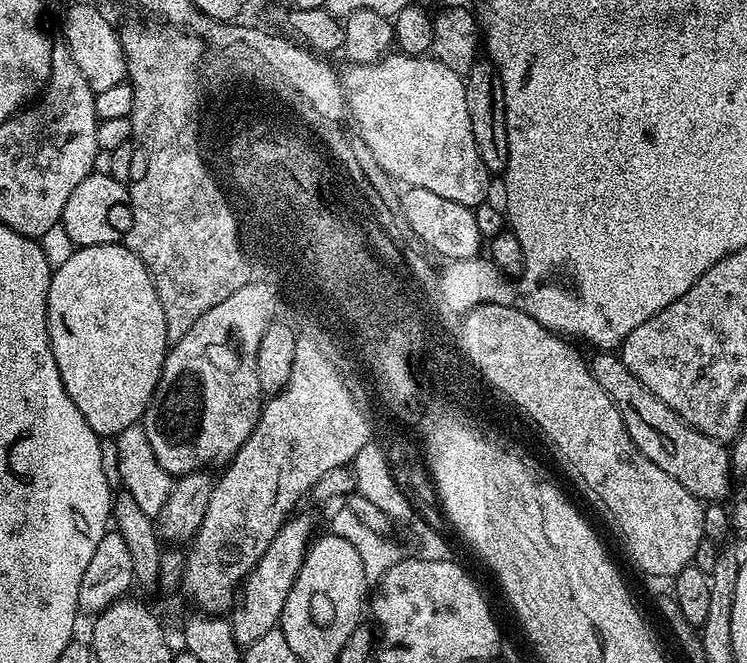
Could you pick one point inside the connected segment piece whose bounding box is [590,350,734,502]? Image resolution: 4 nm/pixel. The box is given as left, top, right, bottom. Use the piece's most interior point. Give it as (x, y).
(702, 464)

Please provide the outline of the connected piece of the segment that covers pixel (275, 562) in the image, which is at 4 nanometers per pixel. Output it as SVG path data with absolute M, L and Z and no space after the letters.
M296 514L285 520L283 526L278 530L278 534L274 534L274 542L270 542L270 546L266 546L262 558L258 558L258 562L250 570L250 574L244 579L243 584L236 589L230 609L230 623L234 638L241 646L258 642L258 638L262 638L262 634L266 634L280 623L286 596L298 576L309 544L314 539L311 518L300 515Z

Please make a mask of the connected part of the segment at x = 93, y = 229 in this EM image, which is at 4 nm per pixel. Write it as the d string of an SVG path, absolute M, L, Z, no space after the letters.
M93 171L91 176L78 182L74 194L66 201L66 210L62 210L60 223L66 234L81 248L99 244L118 244L123 241L124 233L132 225L132 206L129 189L107 172Z

